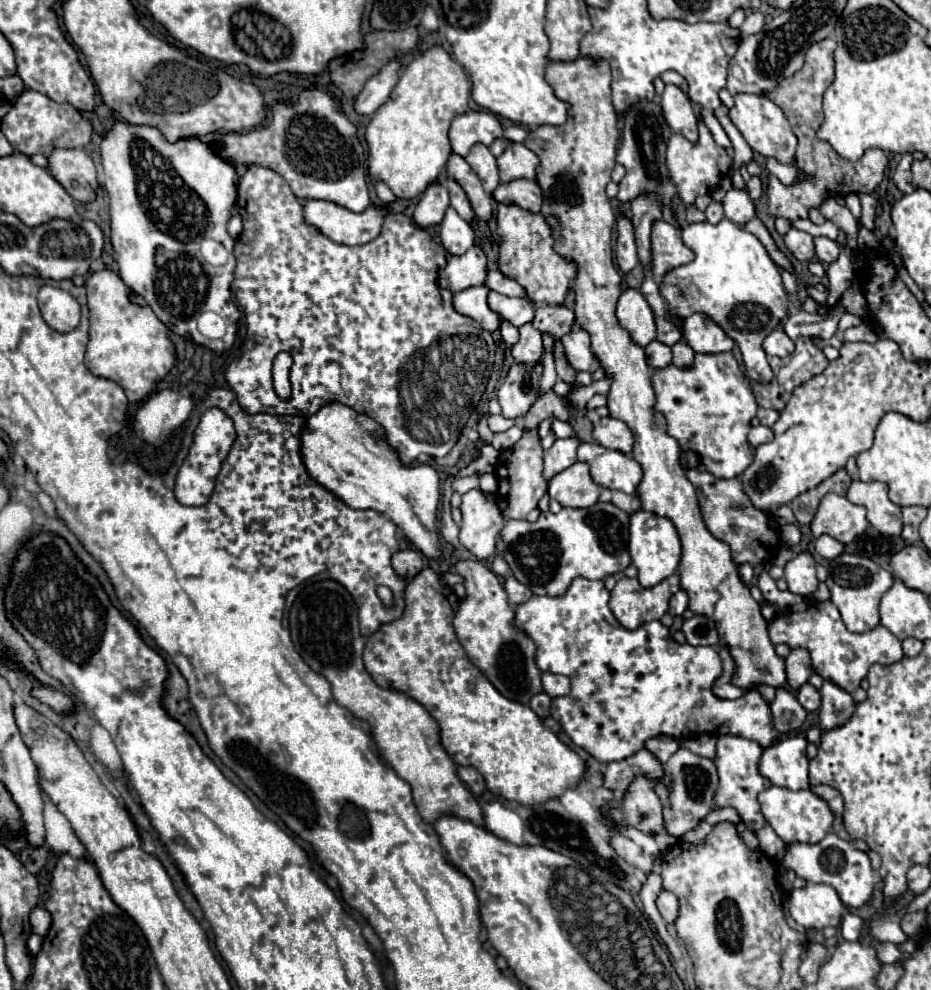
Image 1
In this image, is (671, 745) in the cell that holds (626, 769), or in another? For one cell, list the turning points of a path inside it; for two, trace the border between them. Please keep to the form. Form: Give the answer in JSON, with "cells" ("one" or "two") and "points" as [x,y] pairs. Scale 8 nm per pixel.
{"cells":"two","points":[[644,746],[649,748],[650,751],[653,751],[654,755],[657,755],[658,759],[661,759],[663,764]]}

